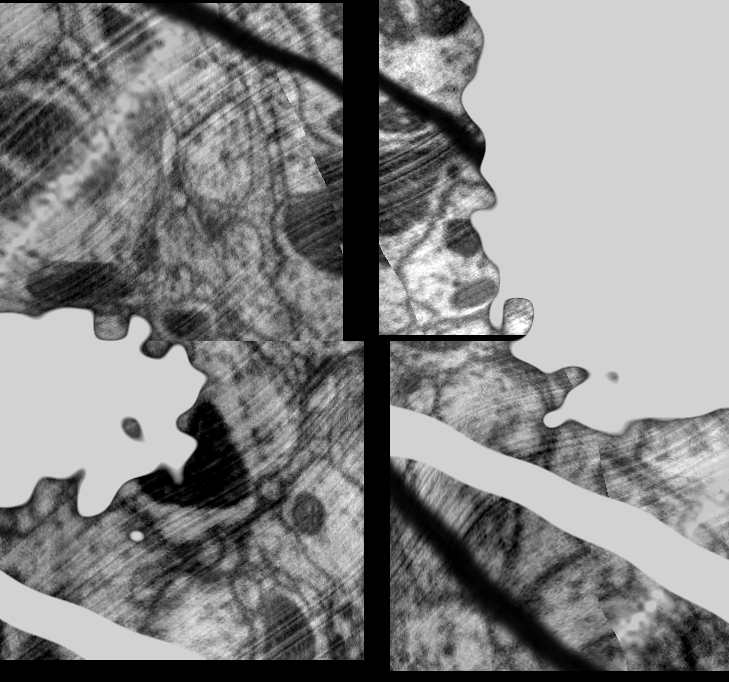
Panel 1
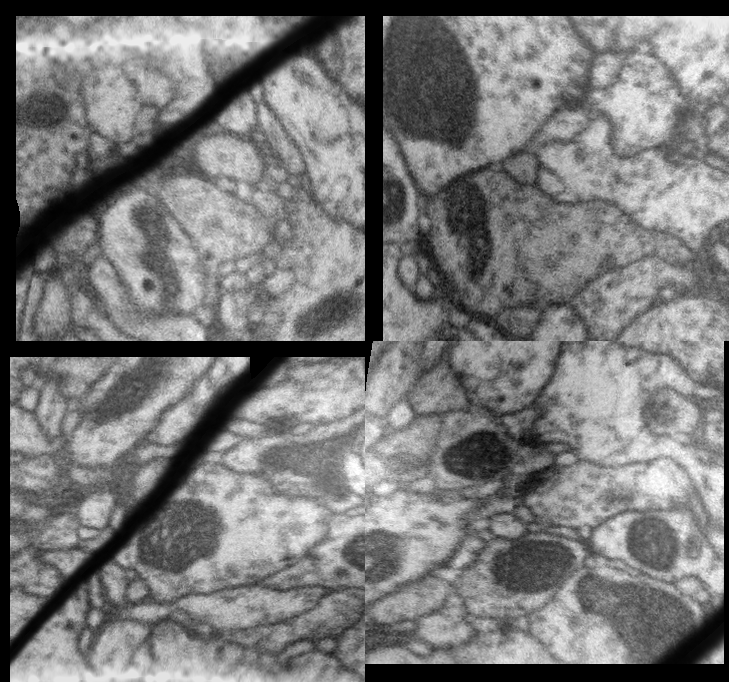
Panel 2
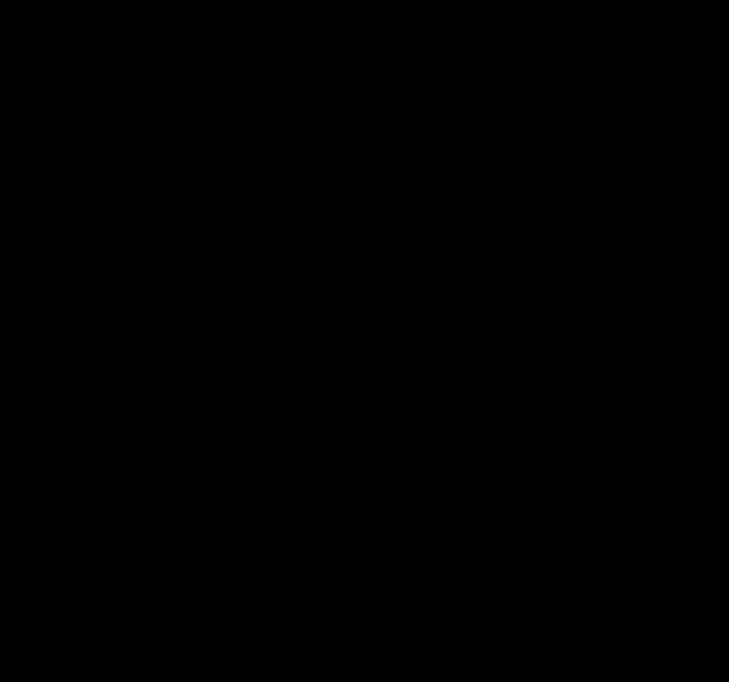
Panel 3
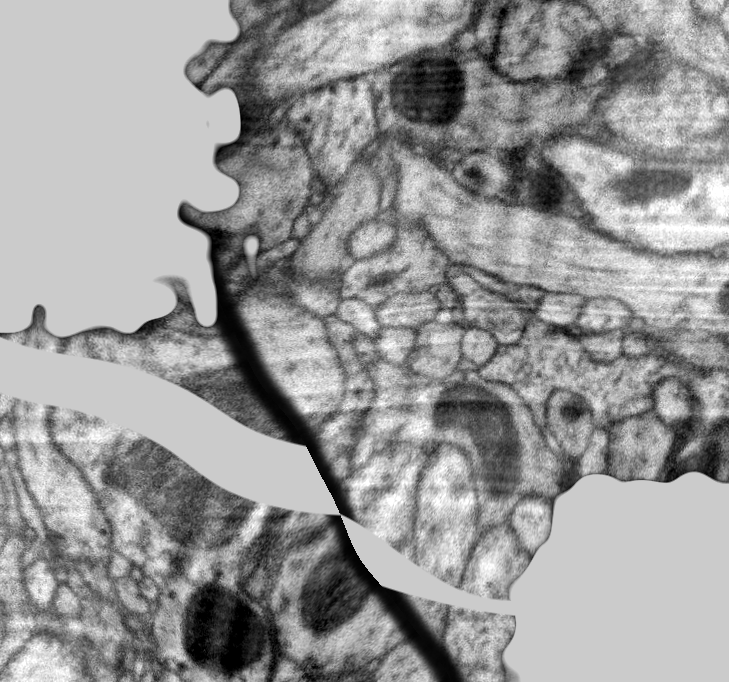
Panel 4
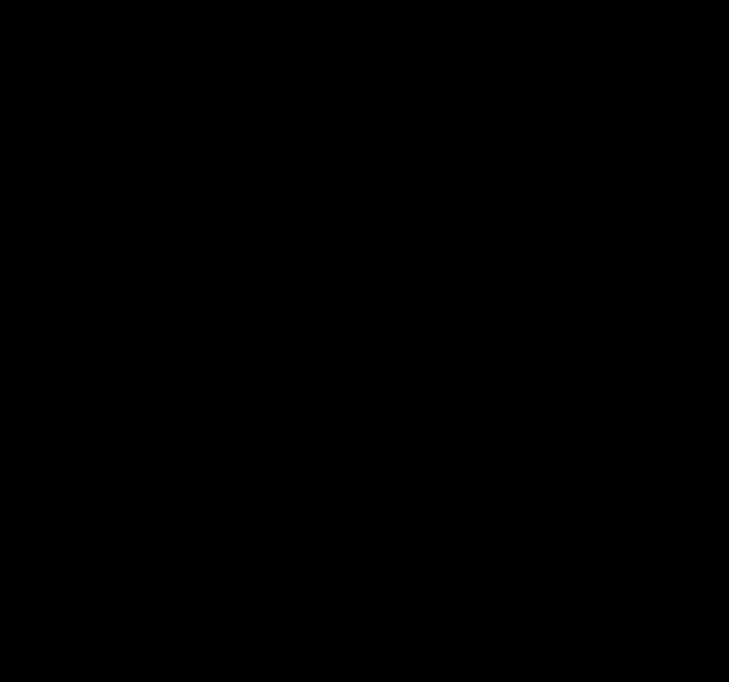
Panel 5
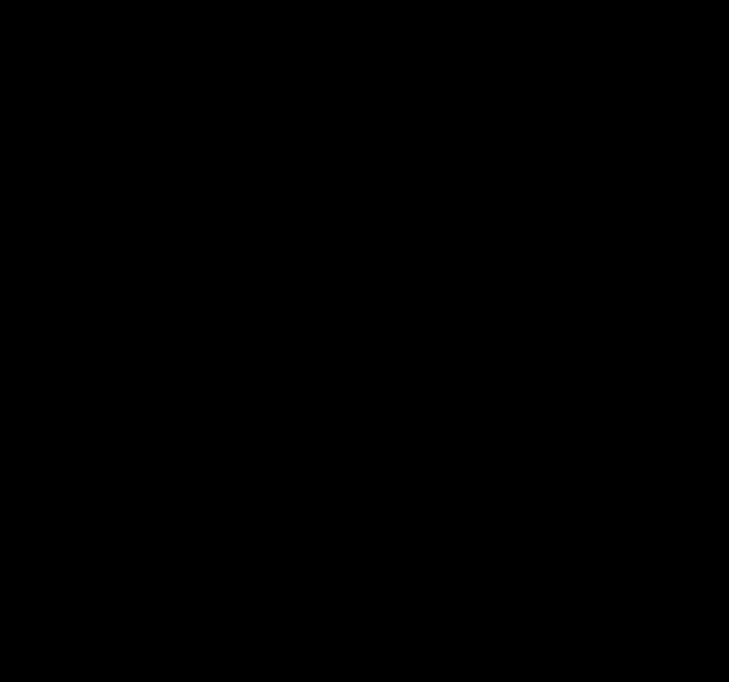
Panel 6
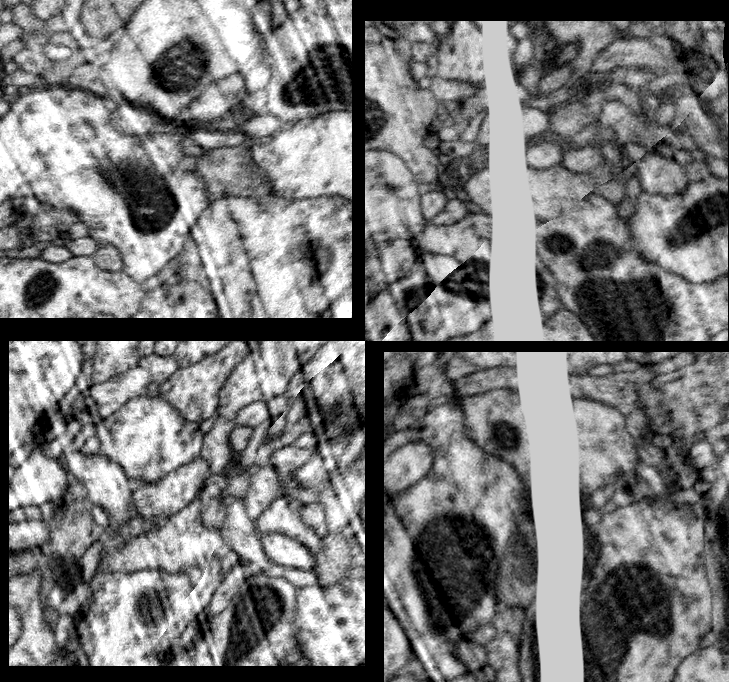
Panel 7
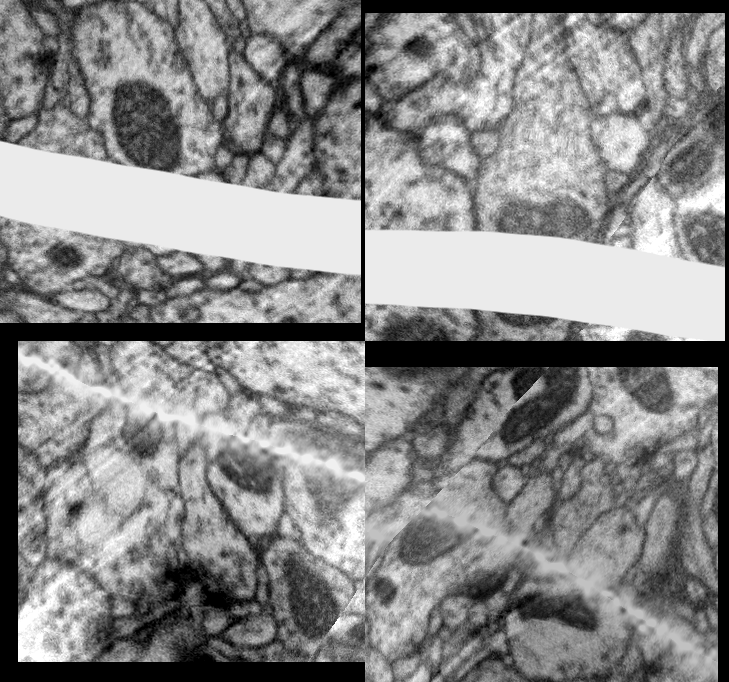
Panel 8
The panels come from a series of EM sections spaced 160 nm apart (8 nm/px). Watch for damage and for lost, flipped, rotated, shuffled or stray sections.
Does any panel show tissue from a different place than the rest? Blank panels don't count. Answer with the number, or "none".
4

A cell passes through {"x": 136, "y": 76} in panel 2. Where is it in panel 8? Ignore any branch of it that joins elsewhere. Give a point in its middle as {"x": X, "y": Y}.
{"x": 456, "y": 609}

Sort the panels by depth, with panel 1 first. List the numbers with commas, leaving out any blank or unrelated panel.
1, 7, 8, 2

